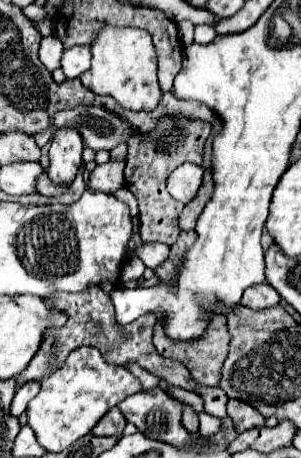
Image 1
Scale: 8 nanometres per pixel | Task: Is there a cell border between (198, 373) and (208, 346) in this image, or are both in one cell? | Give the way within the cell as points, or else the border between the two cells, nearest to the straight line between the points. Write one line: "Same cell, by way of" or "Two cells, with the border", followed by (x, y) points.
Same cell, by way of (203, 360)

